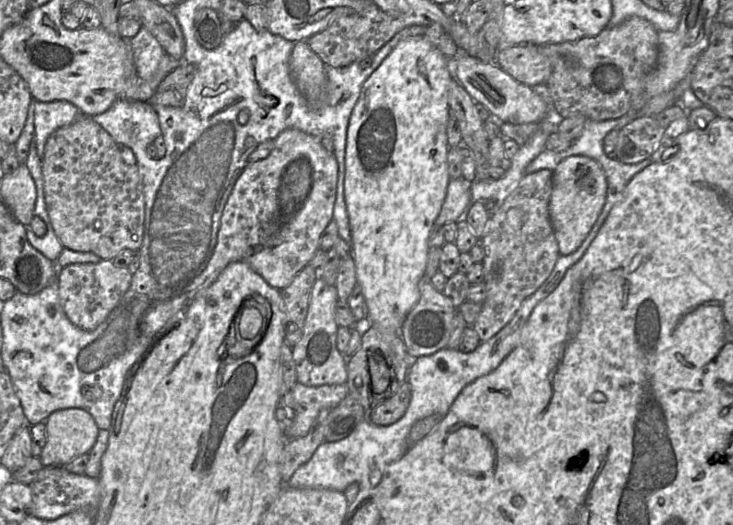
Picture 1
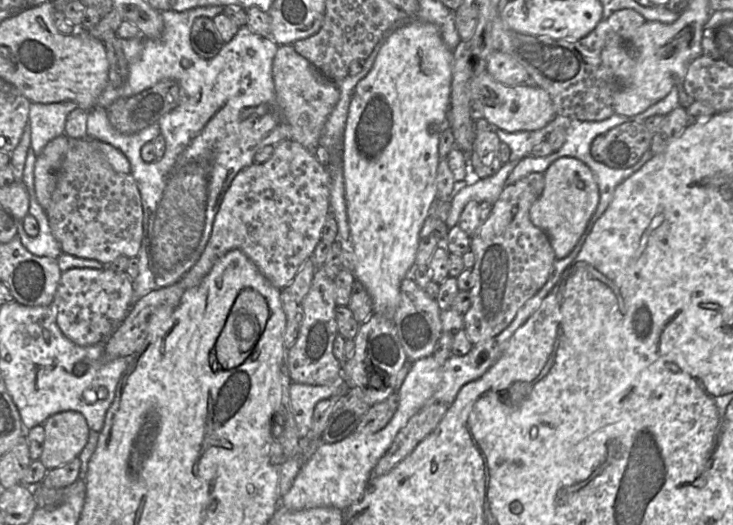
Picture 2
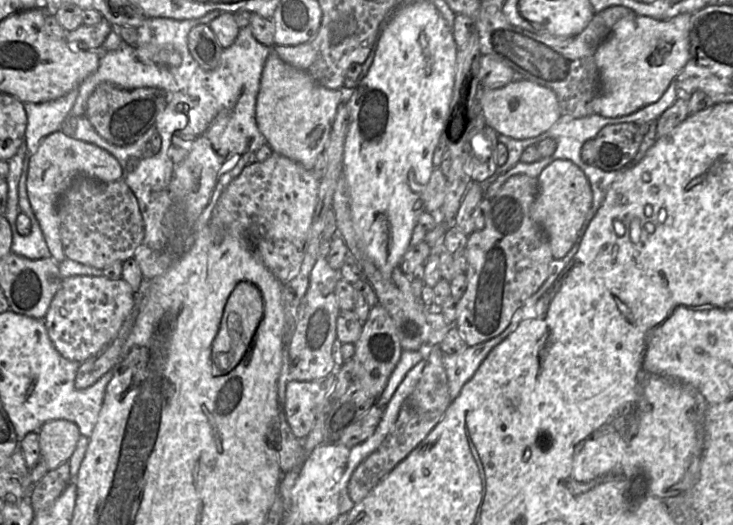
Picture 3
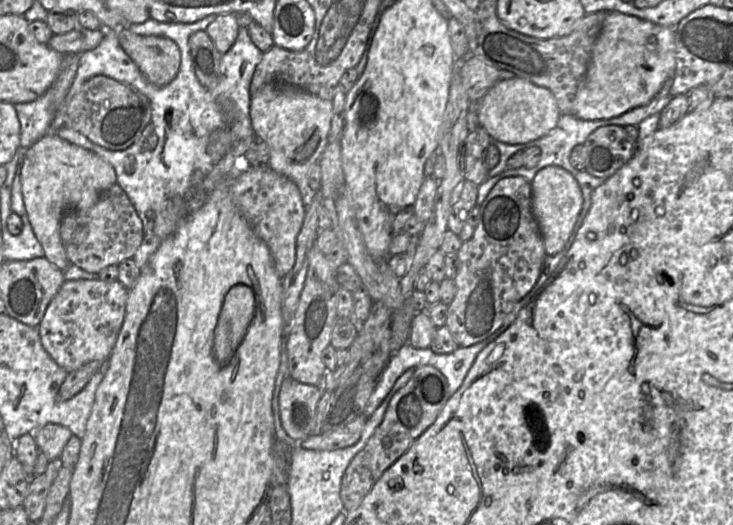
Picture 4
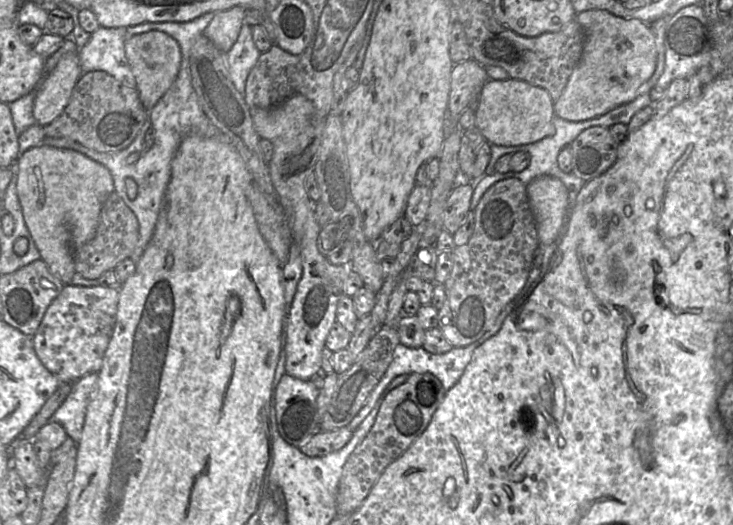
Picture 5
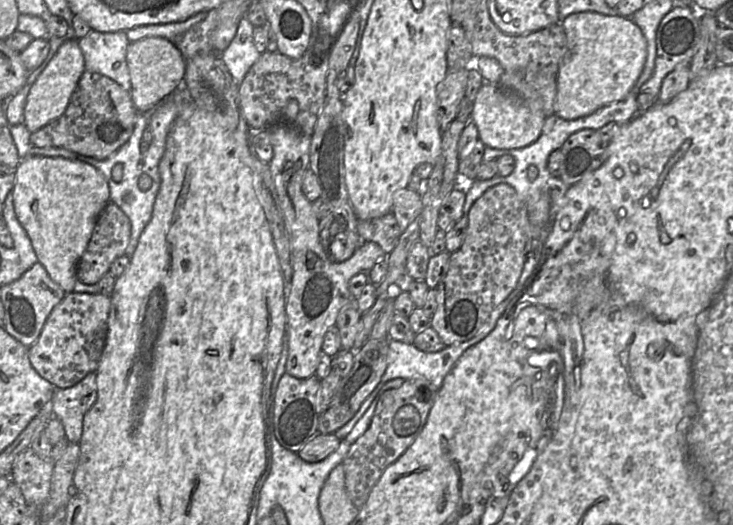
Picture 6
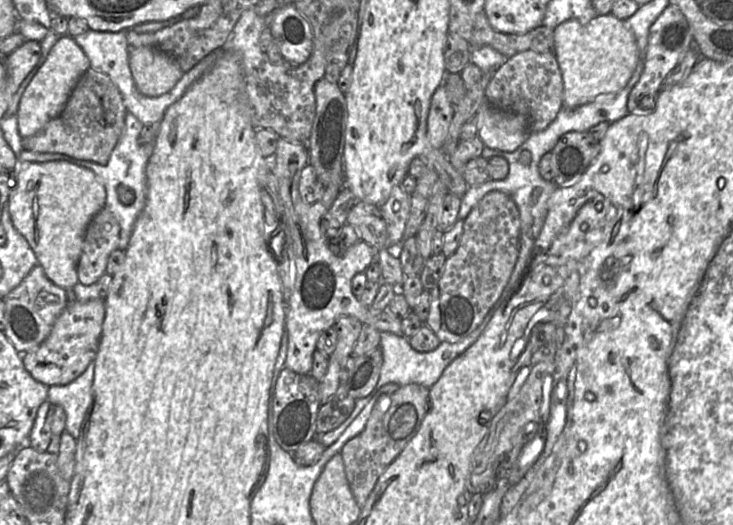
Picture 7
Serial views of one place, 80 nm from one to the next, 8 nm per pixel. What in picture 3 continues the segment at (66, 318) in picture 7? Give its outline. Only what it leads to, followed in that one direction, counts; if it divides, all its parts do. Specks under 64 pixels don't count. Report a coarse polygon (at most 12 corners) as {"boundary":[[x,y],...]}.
{"boundary":[[122,278],[62,279],[43,320],[55,349],[84,362],[134,308]]}

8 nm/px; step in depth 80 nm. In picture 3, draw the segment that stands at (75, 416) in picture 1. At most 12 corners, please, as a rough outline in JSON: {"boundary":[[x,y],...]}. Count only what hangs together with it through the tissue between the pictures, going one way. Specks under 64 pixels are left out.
{"boundary":[[51,420],[39,431],[48,470],[68,462],[80,437],[78,426]]}

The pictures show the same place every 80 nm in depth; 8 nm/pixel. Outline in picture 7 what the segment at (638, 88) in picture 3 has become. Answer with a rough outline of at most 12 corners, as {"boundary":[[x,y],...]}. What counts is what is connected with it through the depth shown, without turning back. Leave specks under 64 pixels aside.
{"boundary":[[611,14],[554,28],[563,108],[618,92],[639,50]]}

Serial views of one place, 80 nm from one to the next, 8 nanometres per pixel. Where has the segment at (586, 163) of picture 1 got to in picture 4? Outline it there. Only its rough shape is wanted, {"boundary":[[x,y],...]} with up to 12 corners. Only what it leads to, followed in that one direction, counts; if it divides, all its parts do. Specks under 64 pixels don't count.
{"boundary":[[547,166],[531,181],[547,255],[565,248],[583,206],[574,176]]}

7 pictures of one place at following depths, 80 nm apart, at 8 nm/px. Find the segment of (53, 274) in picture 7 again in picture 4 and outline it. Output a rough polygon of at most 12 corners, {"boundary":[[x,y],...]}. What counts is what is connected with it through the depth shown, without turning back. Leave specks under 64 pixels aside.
{"boundary":[[57,135],[27,149],[25,208],[44,257],[70,264],[67,211],[85,212],[114,168]]}

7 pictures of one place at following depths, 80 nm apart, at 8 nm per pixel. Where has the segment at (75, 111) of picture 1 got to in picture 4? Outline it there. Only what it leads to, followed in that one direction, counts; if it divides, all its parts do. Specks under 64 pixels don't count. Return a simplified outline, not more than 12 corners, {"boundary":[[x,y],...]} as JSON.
{"boundary":[[73,57],[48,91],[16,104],[20,147],[45,135],[64,105],[79,57]]}

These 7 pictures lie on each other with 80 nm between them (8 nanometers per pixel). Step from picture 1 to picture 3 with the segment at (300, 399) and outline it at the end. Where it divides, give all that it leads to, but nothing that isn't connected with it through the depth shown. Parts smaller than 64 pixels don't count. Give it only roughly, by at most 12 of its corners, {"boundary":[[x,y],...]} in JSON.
{"boundary":[[335,380],[287,382],[283,412],[299,440],[329,412]]}

